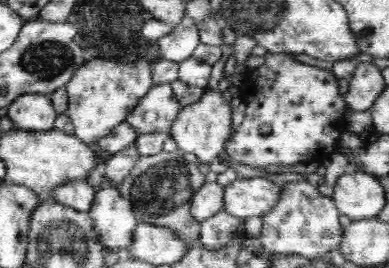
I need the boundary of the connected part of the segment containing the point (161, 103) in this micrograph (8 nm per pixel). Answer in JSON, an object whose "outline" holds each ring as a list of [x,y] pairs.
{"outline":[[[168,83],[152,85],[148,94],[140,99],[135,110],[124,121],[132,125],[139,134],[169,133],[172,122],[176,120],[182,108]]]}

